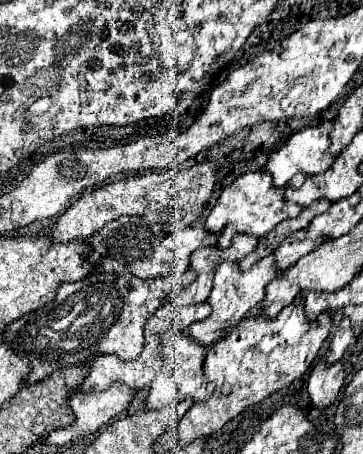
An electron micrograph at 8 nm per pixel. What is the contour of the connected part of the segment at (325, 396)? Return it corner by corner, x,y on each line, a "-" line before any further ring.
318,361
308,377
308,395
312,401
312,407
328,407
336,401
338,391
344,381
344,369
342,363
336,361
334,365
328,365
326,361

